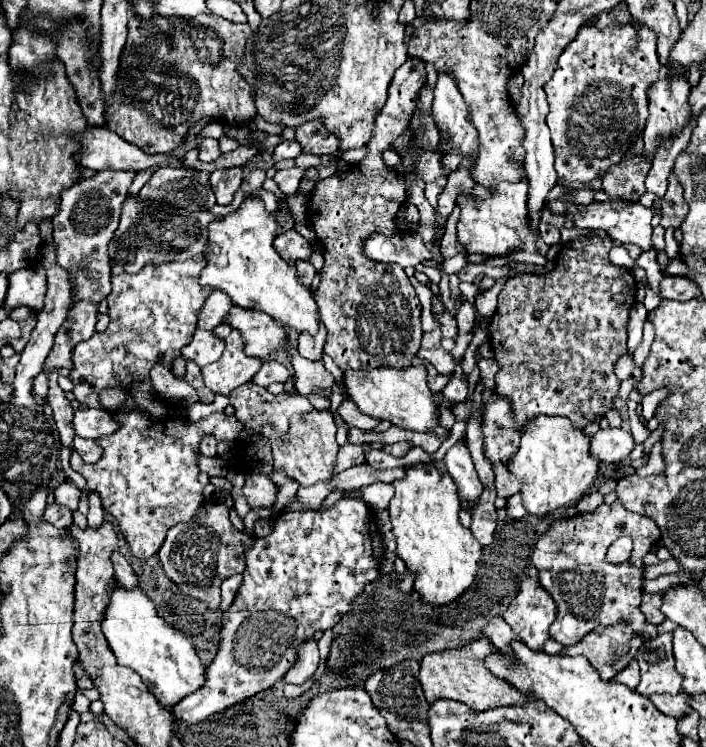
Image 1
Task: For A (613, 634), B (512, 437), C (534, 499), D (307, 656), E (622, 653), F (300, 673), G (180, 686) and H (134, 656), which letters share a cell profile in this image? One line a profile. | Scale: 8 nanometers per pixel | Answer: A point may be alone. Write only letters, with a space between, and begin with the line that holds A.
A E
B
C
D F
G H

